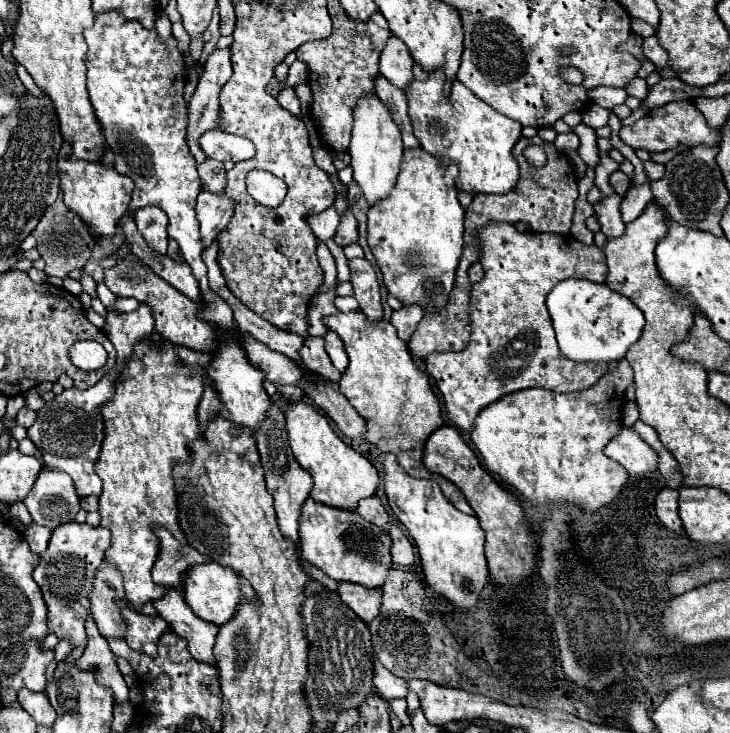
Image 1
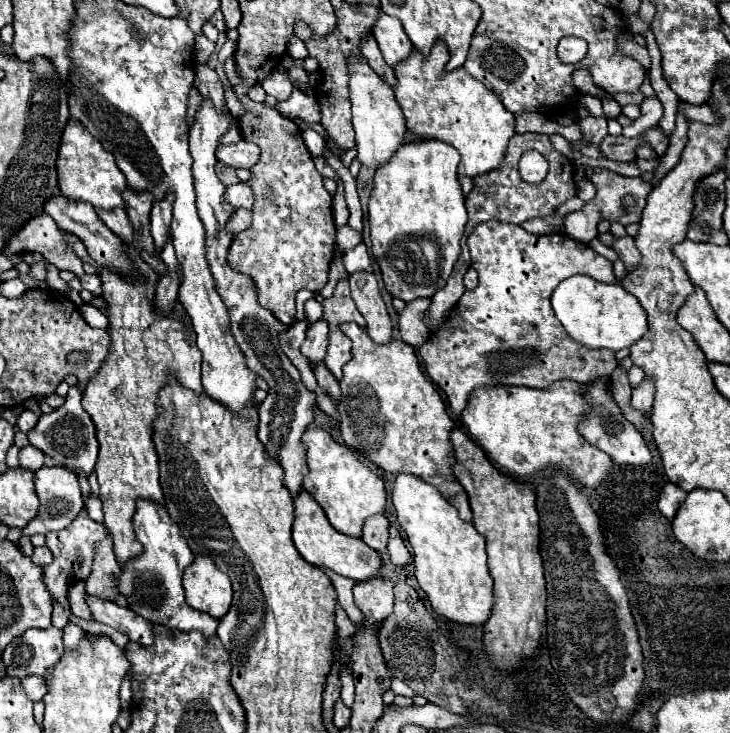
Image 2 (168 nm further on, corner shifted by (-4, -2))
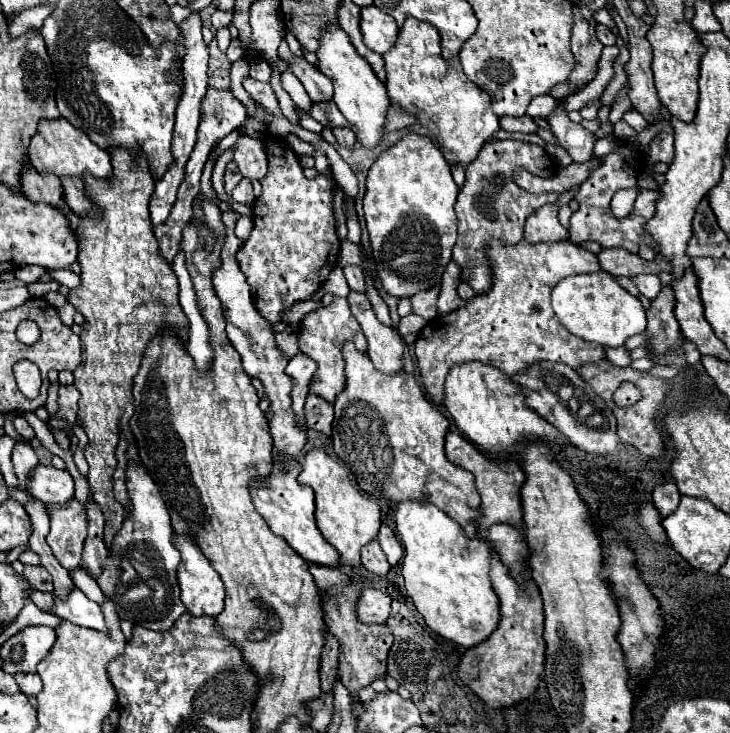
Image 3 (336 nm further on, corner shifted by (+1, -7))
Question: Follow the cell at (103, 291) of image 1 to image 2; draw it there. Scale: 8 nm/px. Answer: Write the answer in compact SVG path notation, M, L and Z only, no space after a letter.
M85 274L83 280L81 280L81 286L85 290L89 290L93 296L101 296L103 294L103 288L101 288L101 278L97 274Z

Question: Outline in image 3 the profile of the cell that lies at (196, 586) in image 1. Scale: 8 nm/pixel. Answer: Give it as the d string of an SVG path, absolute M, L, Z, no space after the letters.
M174 533L172 535L172 545L182 555L182 563L178 565L178 583L180 583L180 589L182 589L182 603L186 605L186 609L192 615L212 615L212 617L216 617L218 613L222 613L222 609L224 609L222 579L218 577L218 573L214 573L214 569L210 569L210 561L206 561L206 557L202 557L202 551L198 549L194 537L190 537L186 533Z

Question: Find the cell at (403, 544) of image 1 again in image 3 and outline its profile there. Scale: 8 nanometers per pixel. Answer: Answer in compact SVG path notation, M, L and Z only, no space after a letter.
M382 523L382 527L380 527L378 541L380 541L380 547L382 547L382 551L386 553L386 557L388 557L390 565L394 567L394 565L396 565L396 563L402 559L404 551L402 551L402 545L400 545L400 541L396 539L394 531L392 531L392 529L390 529L386 523Z

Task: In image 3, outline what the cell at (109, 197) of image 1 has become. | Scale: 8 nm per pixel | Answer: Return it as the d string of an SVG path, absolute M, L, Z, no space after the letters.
M42 119L38 123L38 133L32 137L30 145L26 147L28 159L34 169L38 171L50 171L56 175L76 175L82 177L84 171L90 171L98 179L108 179L112 175L112 165L110 165L110 155L108 151L100 149L94 145L86 133L70 125L66 119Z

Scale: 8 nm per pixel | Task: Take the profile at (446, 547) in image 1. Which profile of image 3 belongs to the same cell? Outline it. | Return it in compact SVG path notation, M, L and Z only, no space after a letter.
M420 501L398 505L396 529L404 543L406 591L424 623L464 649L484 643L500 621L500 601L490 581L490 547L482 539L468 539L460 525L436 505Z

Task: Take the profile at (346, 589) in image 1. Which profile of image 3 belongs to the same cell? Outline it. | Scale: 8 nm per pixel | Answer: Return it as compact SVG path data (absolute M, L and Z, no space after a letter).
M364 589L358 601L358 617L362 623L384 623L390 615L392 599L378 589Z

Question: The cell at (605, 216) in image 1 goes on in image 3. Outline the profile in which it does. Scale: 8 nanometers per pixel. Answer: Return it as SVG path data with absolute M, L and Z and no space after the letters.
M638 275L638 277L634 277L632 279L634 281L634 285L638 287L638 291L644 295L644 297L648 297L650 301L652 299L656 299L658 297L658 293L660 293L660 279L656 277L656 275Z

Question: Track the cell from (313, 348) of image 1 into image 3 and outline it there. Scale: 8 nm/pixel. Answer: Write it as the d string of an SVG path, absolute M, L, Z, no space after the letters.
M312 393L306 397L304 405L306 413L306 425L314 431L320 431L324 435L332 435L332 421L334 421L334 409L328 401L322 401L320 397L314 397Z

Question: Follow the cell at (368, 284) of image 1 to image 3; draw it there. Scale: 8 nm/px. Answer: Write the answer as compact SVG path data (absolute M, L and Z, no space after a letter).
M352 291L348 295L348 303L350 303L352 315L356 317L356 321L364 331L364 337L368 339L368 357L372 359L374 367L386 375L400 373L404 367L404 361L402 361L404 343L398 331L394 327L384 327L376 319L372 305L364 293Z

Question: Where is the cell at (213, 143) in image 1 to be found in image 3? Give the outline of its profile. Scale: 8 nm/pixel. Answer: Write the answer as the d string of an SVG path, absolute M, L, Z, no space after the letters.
M242 135L236 143L236 151L232 157L240 169L240 173L248 179L262 181L268 173L268 157L260 139Z

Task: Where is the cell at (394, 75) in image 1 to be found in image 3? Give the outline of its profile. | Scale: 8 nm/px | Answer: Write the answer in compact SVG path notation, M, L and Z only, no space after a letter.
M374 5L360 9L360 31L364 45L380 55L386 53L394 45L394 39L398 37L394 17L382 13Z

